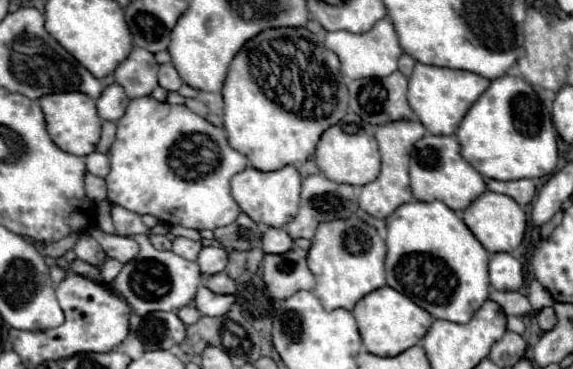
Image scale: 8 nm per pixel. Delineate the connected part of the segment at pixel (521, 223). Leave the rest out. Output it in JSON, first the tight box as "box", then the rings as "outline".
{"box":[462,192,526,254],"outline":[[[484,192],[480,194],[464,212],[462,212],[464,224],[470,228],[470,232],[478,238],[478,242],[492,254],[492,252],[512,252],[522,242],[524,230],[526,230],[526,214],[524,210],[504,194],[496,192]]]}

